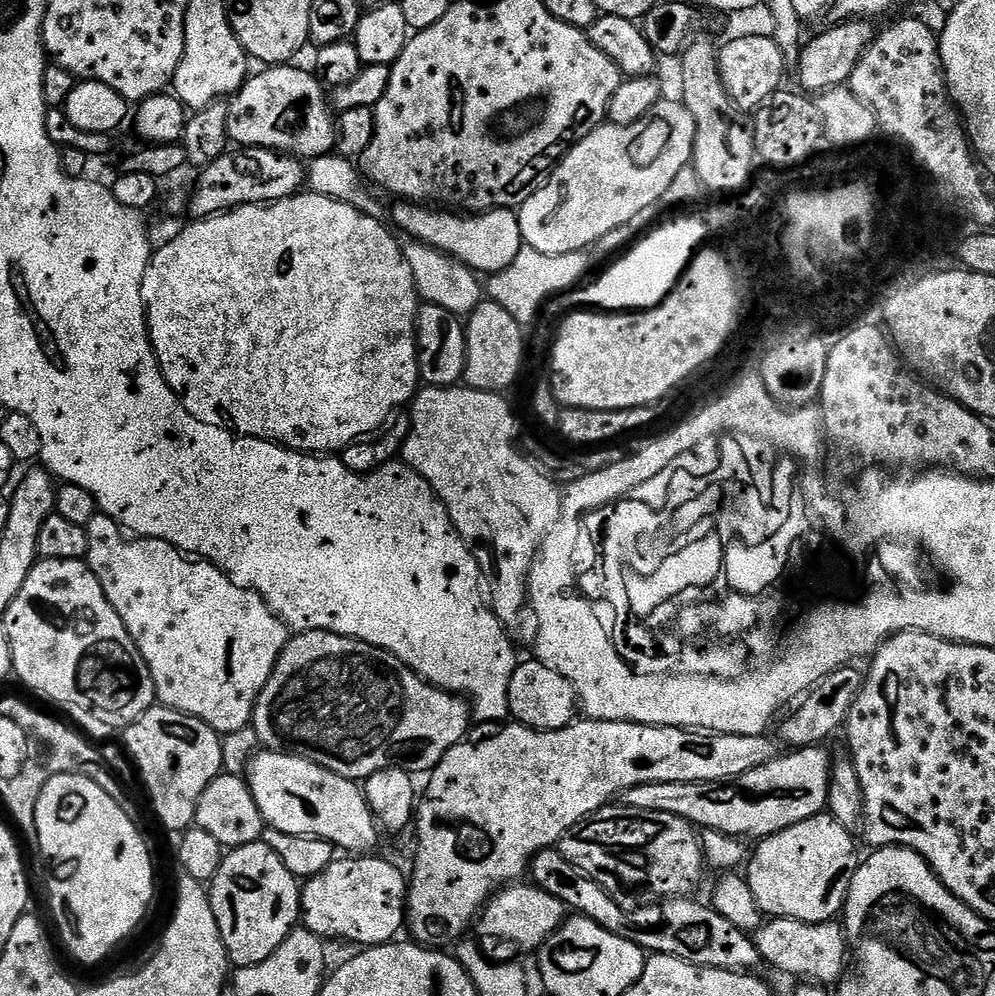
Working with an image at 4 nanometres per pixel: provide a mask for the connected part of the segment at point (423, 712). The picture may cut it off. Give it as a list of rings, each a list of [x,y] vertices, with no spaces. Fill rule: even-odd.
[[[301,632],[282,650],[252,711],[251,727],[265,749],[290,752],[313,760],[347,780],[363,782],[378,770],[403,768],[413,774],[431,773],[440,759],[461,743],[468,732],[470,704],[465,697],[444,692],[412,672],[394,654],[333,632]]]

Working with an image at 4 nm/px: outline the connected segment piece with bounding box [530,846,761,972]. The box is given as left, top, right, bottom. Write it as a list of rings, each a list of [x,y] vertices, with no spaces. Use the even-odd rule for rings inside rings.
[[[559,847],[544,848],[532,859],[531,876],[531,883],[535,887],[558,898],[565,909],[598,922],[598,926],[610,930],[610,934],[620,934],[634,941],[645,953],[673,956],[698,966],[731,972],[748,972],[755,969],[752,968],[755,964],[761,963],[755,939],[749,933],[738,930],[734,922],[722,918],[722,914],[718,914],[707,903],[699,904],[693,898],[665,898],[659,902],[645,903],[645,908],[624,912],[628,910],[614,902],[614,898],[610,898],[610,894],[601,884],[578,870],[578,866],[570,866]]]

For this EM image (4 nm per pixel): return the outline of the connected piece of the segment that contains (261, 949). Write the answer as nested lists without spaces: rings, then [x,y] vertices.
[[[243,844],[225,855],[218,874],[210,882],[210,895],[218,934],[229,961],[236,968],[249,968],[258,962],[266,962],[266,958],[282,946],[293,928],[301,923],[301,891],[297,877],[282,866],[282,858],[278,858],[268,844]]]

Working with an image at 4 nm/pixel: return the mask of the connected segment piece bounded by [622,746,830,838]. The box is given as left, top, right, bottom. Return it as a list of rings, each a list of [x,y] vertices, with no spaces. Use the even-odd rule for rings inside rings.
[[[820,746],[811,748],[797,748],[787,754],[781,754],[776,759],[766,762],[766,766],[758,766],[737,780],[723,780],[709,784],[695,784],[694,782],[654,782],[634,786],[629,792],[623,793],[622,800],[629,808],[650,810],[662,814],[674,814],[678,818],[688,821],[697,829],[709,828],[727,836],[737,838],[763,838],[773,836],[776,832],[786,830],[798,822],[811,816],[821,815],[828,807],[828,782],[830,779],[830,759]]]

